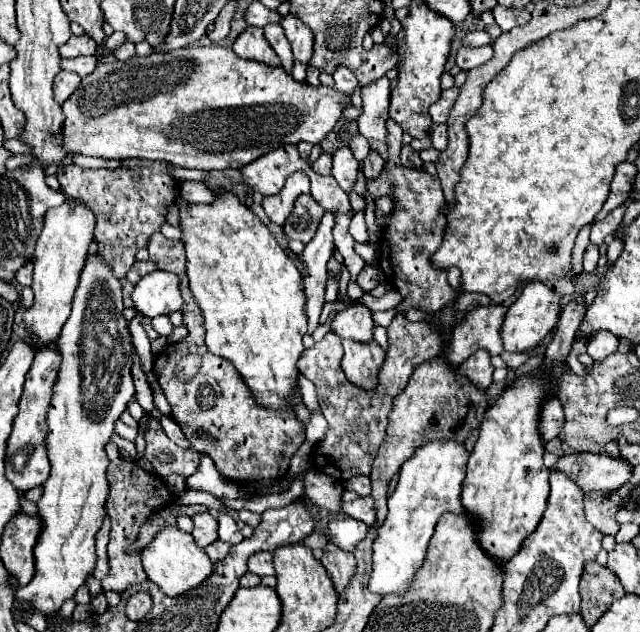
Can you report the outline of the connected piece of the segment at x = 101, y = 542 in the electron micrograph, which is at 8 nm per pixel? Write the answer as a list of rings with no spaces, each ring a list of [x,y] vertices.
[[[104,518],[104,522],[102,522],[102,530],[98,530],[98,538],[96,538],[96,554],[98,554],[98,558],[108,556],[108,554],[106,554],[108,534],[110,534],[110,526],[108,526],[108,522],[106,522],[106,518]]]

